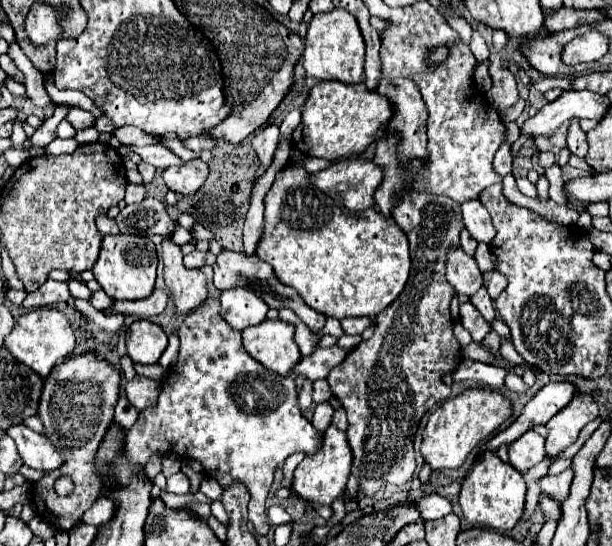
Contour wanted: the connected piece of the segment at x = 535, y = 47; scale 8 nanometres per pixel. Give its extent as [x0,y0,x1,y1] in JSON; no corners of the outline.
[522,27,588,77]

